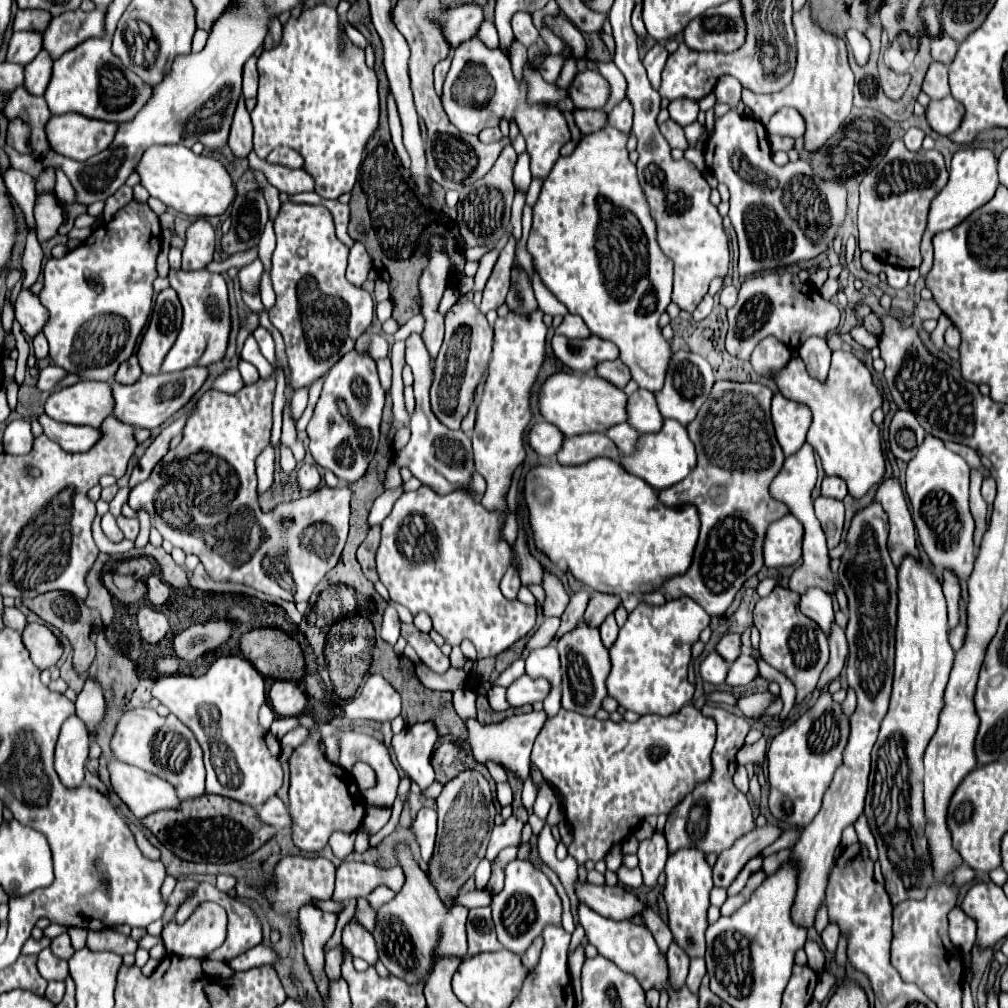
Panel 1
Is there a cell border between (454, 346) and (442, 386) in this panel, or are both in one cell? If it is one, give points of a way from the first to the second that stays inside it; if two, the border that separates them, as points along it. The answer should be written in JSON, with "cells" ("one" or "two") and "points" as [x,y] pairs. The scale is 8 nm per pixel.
{"cells":"one","points":[[459,370]]}

